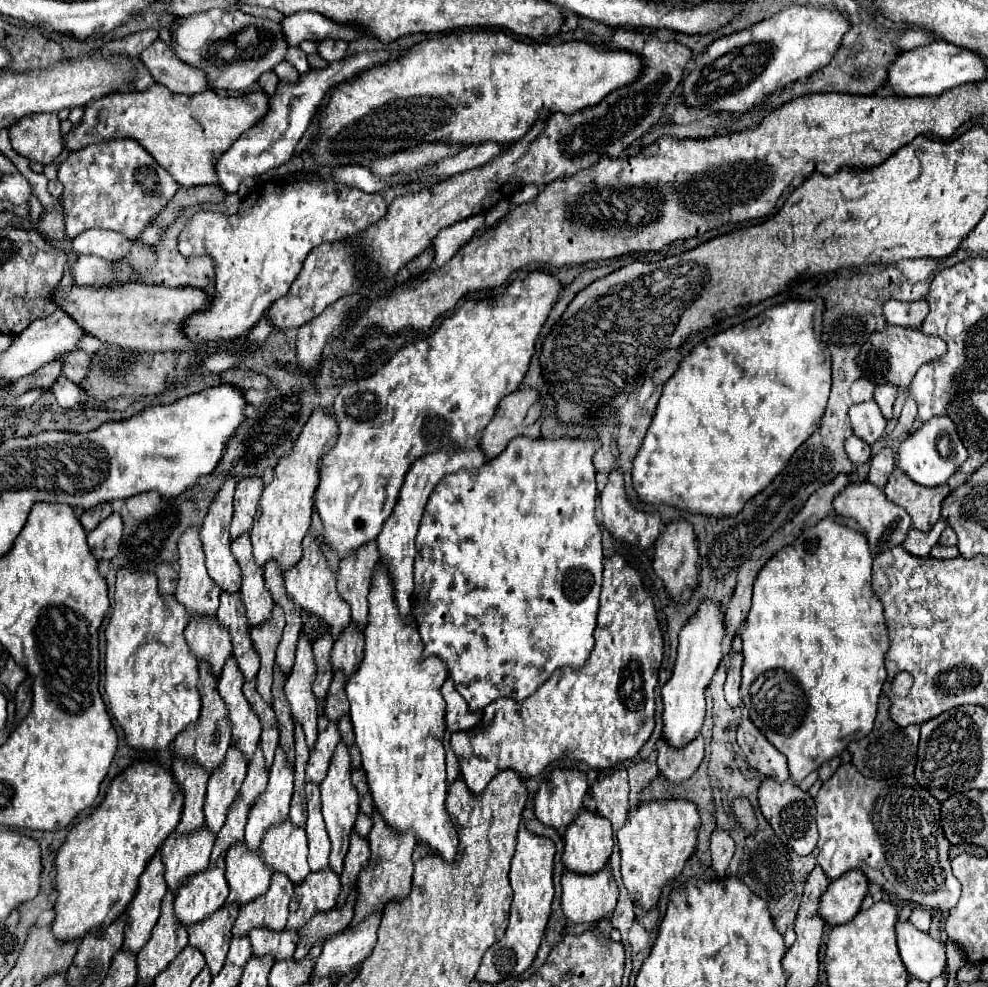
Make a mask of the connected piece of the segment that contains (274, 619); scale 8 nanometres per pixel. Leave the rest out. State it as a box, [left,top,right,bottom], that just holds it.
[250,604,284,702]

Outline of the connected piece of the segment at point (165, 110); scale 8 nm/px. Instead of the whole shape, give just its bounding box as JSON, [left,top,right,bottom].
[64,84,268,186]

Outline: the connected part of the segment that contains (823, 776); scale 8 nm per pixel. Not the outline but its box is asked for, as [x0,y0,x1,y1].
[818,758,840,782]

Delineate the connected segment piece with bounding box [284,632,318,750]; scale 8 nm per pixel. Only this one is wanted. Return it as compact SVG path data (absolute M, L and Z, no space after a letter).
M302 632L298 638L296 648L296 662L290 670L288 682L286 682L286 696L292 706L292 716L302 724L306 732L306 742L310 750L314 748L318 730L316 730L316 698L312 694L312 682L316 676L316 664L312 658L312 644Z

